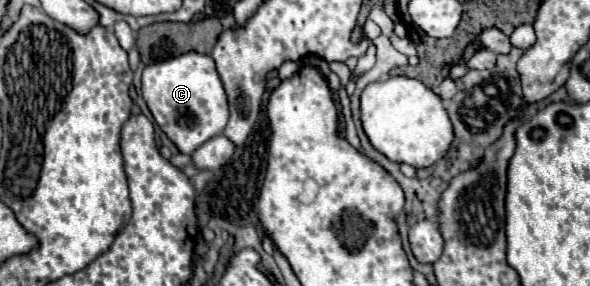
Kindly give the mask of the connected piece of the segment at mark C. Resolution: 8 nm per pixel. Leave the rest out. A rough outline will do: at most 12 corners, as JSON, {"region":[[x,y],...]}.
{"region":[[214,61],[148,65],[142,97],[170,141],[194,153],[228,123]]}

